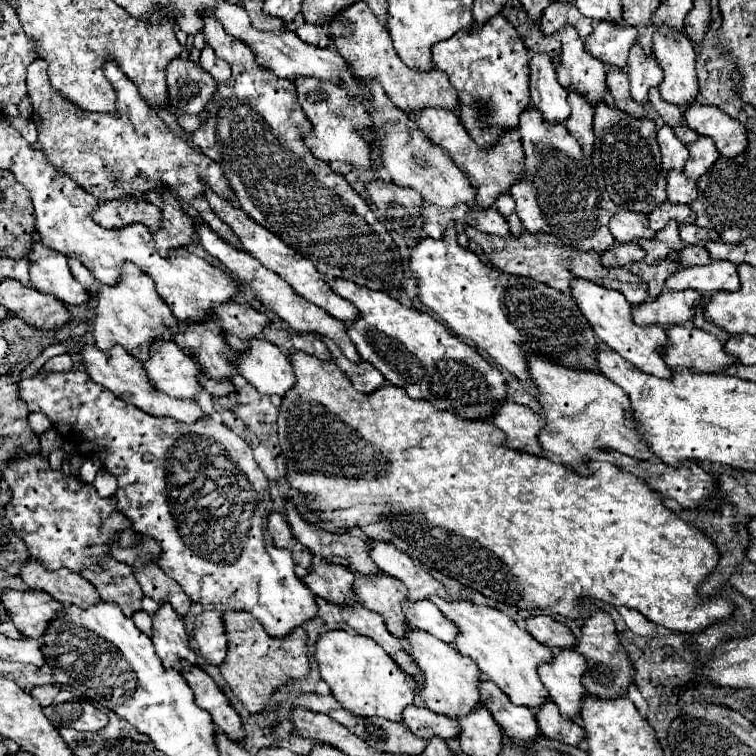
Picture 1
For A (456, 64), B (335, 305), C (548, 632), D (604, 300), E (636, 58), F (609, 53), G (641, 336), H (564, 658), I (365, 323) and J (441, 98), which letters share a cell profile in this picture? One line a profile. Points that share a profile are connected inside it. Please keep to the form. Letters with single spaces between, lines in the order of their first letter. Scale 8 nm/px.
A
B
C
D G
E
F
H
I
J

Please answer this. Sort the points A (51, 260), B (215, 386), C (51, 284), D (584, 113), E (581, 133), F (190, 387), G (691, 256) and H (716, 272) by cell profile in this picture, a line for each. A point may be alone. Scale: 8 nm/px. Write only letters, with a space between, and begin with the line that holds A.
A C
B
D E
F
G
H

